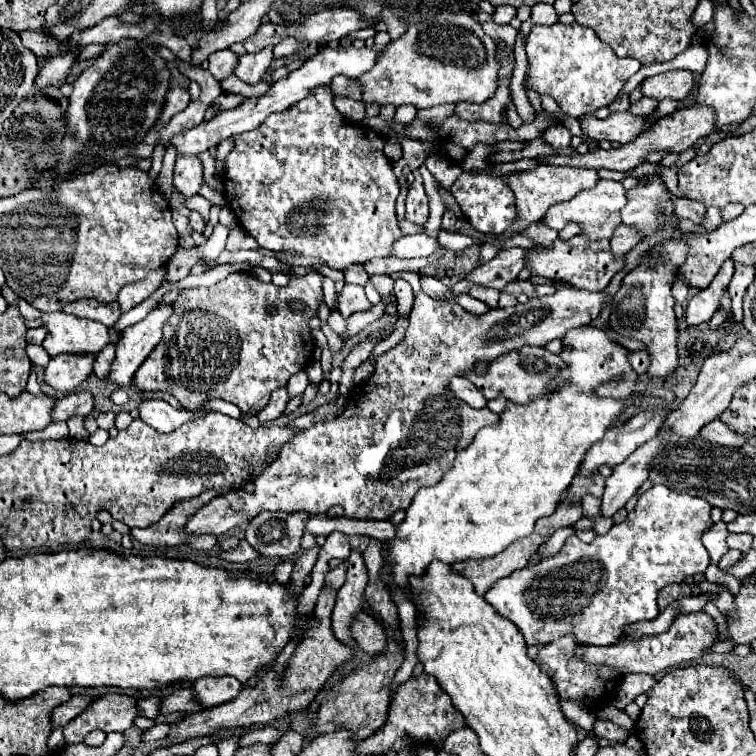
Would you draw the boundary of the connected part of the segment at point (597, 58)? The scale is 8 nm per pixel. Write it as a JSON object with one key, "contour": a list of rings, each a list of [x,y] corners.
{"contour":[[[578,23],[572,25],[534,25],[526,37],[526,55],[528,55],[528,73],[524,89],[536,91],[540,97],[552,97],[560,111],[568,117],[580,119],[588,113],[594,113],[600,107],[608,107],[624,83],[640,69],[640,63],[632,57],[616,57],[612,47],[604,45],[592,29]]]}

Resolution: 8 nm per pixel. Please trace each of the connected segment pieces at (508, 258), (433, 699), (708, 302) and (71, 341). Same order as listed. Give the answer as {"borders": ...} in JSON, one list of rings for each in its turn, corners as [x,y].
{"borders":[[[[512,247],[512,249],[502,249],[492,261],[476,267],[470,271],[462,281],[450,287],[452,295],[462,295],[468,293],[472,287],[492,287],[492,289],[504,289],[506,283],[516,281],[518,273],[524,267],[524,253],[528,253],[522,247]]],[[[424,673],[418,679],[408,679],[404,685],[398,687],[398,691],[394,693],[390,711],[388,711],[388,725],[384,725],[384,729],[378,729],[372,737],[360,741],[358,753],[360,755],[376,755],[376,753],[382,755],[390,747],[400,751],[406,743],[412,743],[412,741],[422,741],[422,743],[432,741],[432,745],[438,745],[456,727],[462,729],[464,719],[460,717],[460,713],[456,713],[456,709],[450,703],[450,697],[444,695],[438,681]]],[[[728,259],[720,273],[714,277],[714,281],[704,289],[700,291],[698,295],[694,295],[688,305],[686,305],[686,323],[688,325],[700,325],[700,323],[706,323],[712,319],[712,315],[718,311],[718,305],[720,305],[720,297],[724,295],[724,289],[728,287],[730,279],[732,279],[732,273],[734,273],[734,261]]],[[[62,311],[50,315],[46,313],[40,317],[46,321],[48,329],[48,337],[42,345],[52,357],[60,353],[96,355],[110,343],[108,327],[92,319],[80,319],[74,315],[66,315]]]]}

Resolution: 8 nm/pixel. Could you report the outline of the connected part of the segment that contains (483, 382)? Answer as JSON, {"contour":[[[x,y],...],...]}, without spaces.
{"contour":[[[528,347],[504,353],[496,357],[484,373],[466,373],[466,377],[478,387],[478,391],[486,399],[494,399],[498,395],[504,395],[508,401],[524,405],[526,401],[532,401],[534,397],[548,395],[548,381],[558,373],[558,369],[564,367],[564,361],[560,361],[558,355],[546,351],[544,347]]]}

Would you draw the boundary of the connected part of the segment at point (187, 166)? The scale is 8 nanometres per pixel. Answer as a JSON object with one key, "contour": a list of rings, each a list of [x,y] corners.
{"contour":[[[178,157],[174,169],[174,189],[186,199],[198,195],[202,187],[202,163],[198,157]]]}

